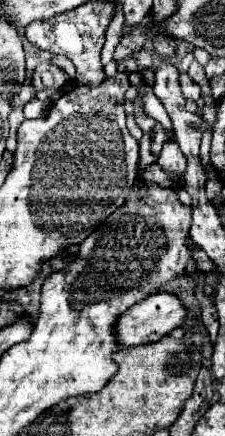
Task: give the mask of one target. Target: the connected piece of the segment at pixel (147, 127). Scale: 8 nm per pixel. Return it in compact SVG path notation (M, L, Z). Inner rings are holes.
M145 113L135 115L139 127L143 129L143 137L139 141L139 169L145 169L149 163L155 163L163 143L167 141L165 129L161 127L161 123L157 123L155 119L149 119Z

